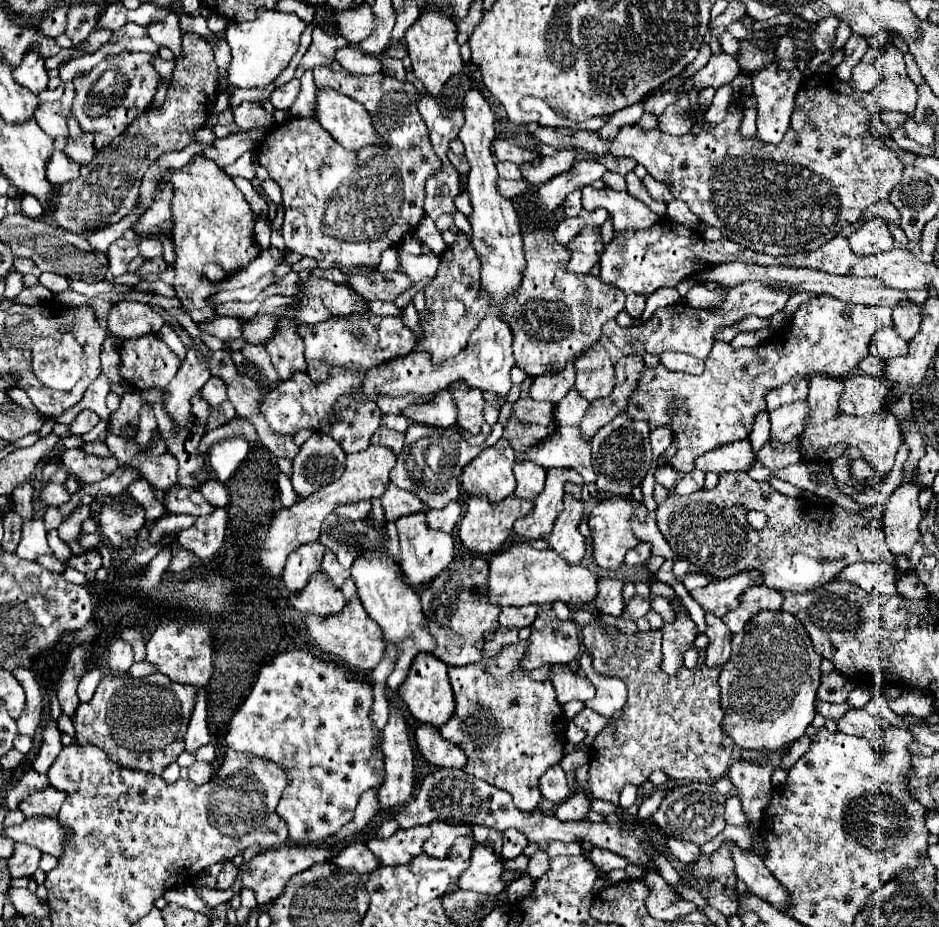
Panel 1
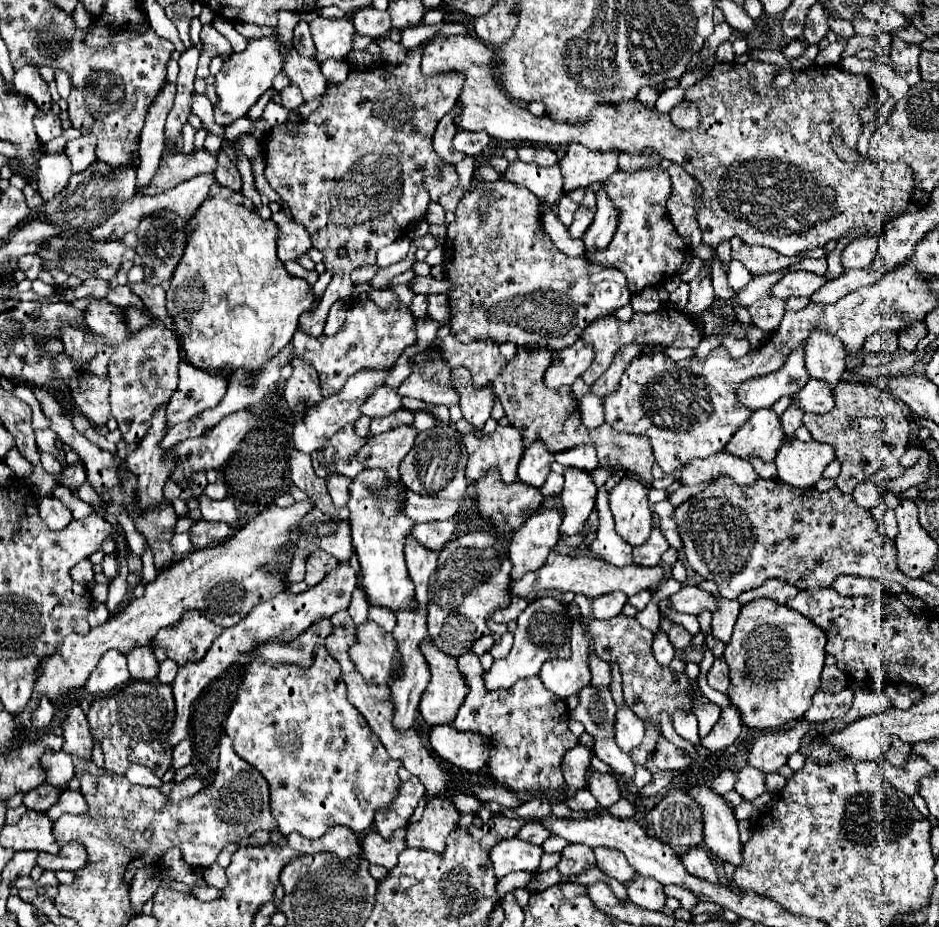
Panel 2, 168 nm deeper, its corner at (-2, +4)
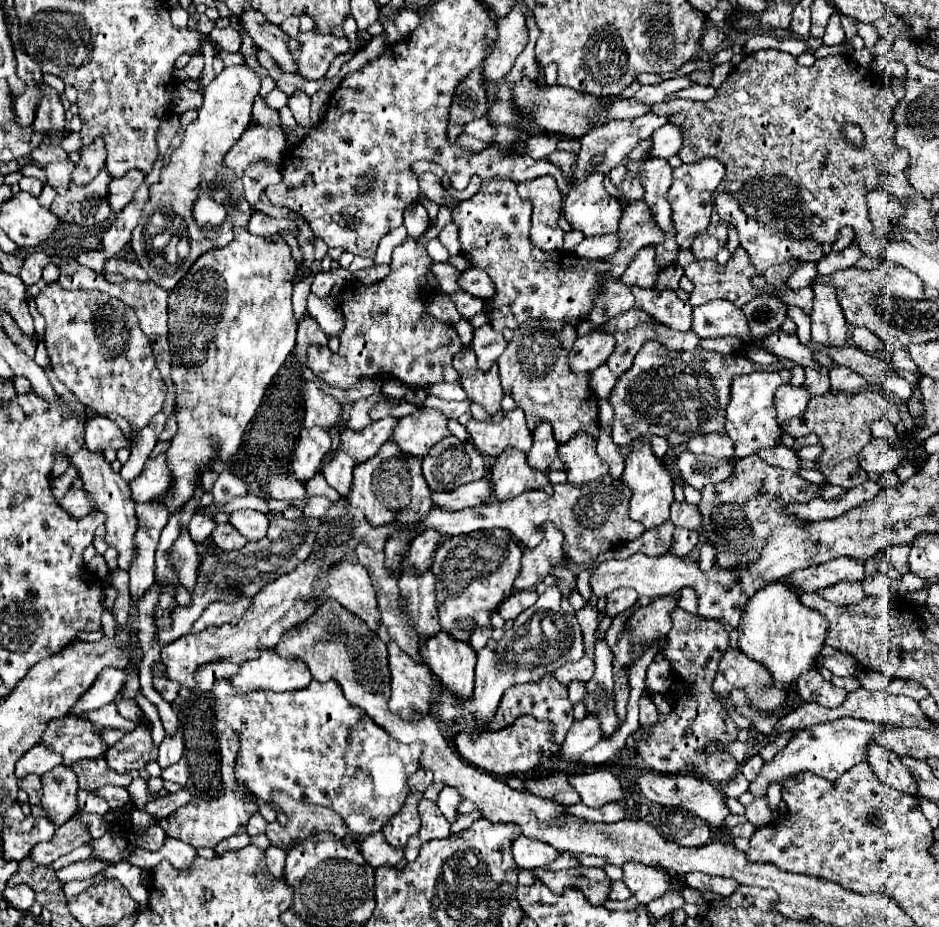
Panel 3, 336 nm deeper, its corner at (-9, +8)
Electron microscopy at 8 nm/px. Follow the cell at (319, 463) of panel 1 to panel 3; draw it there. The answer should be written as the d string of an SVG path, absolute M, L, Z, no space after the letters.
M384 418L368 424L360 432L344 428L340 432L340 444L336 452L346 452L356 464L362 464L378 454L380 446L386 442L386 438L390 438L390 430L396 424L398 424L396 418Z

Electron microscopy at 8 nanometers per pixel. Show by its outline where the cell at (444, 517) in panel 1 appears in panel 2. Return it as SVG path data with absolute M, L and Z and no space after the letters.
M443 520L443 522L423 522L417 524L413 530L415 540L421 542L421 546L427 546L427 550L441 550L453 536L455 520Z

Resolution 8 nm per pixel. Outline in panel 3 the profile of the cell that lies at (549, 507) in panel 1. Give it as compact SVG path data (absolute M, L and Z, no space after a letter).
M552 522L542 524L540 530L544 534L544 540L532 550L524 548L522 570L514 582L516 590L528 590L528 588L536 586L550 574L550 570L554 566L558 566L564 560L562 532Z

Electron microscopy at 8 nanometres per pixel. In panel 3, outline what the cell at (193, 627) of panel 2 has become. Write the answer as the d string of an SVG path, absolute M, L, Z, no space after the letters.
M248 598L236 602L236 604L222 604L222 602L214 602L210 604L202 616L194 622L192 630L206 630L208 626L222 626L222 624L230 624L236 626L244 614L244 610L248 608Z

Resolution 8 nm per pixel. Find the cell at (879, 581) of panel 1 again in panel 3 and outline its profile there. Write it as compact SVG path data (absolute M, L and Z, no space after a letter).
M836 582L834 586L828 586L824 590L824 598L830 600L830 602L838 602L838 604L856 604L860 600L866 598L866 592L864 592L864 586L862 582Z

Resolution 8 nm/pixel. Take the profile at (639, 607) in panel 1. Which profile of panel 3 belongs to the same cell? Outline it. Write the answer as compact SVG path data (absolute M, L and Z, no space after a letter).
M728 648L714 678L714 692L726 696L728 706L732 706L732 688L746 690L748 698L754 700L754 706L760 706L760 710L774 710L786 700L786 694L780 690L770 690L770 672L760 662L746 658L740 650Z

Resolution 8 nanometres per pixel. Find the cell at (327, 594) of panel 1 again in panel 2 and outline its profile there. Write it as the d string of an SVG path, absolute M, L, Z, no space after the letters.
M323 618L321 622L309 626L303 634L299 634L289 646L279 646L275 642L267 646L259 646L249 654L249 662L261 660L267 664L293 664L299 668L309 668L315 656L315 646L321 646L331 634L331 620Z

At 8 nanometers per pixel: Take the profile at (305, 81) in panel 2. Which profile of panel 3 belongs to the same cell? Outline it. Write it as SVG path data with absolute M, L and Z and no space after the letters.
M248 10L240 16L244 30L252 36L252 40L266 52L270 52L274 56L274 60L282 66L282 70L298 74L298 66L294 60L294 54L288 48L290 36L280 30L280 26L272 24L270 20L266 20L260 12Z

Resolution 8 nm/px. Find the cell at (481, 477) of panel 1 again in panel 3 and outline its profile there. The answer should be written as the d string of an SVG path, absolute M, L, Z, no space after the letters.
M520 408L504 412L504 420L500 424L470 420L466 430L470 432L474 446L490 458L498 458L498 454L508 446L520 452L530 452L532 448L532 432L528 430L524 412Z

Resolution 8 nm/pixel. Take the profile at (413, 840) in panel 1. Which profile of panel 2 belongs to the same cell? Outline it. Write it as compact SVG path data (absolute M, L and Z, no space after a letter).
M405 828L397 830L391 840L383 840L379 832L369 832L363 838L363 858L369 864L381 864L385 868L395 868L397 856L405 850Z

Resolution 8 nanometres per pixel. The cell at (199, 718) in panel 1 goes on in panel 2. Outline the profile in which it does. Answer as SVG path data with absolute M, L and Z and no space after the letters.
M185 738L183 742L179 742L173 748L173 760L171 760L171 770L179 770L183 766L187 766L193 758L193 742L191 738Z

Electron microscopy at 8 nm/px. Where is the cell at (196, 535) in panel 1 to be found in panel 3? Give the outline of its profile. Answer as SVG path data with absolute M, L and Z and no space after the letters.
M226 522L226 524L218 524L218 526L214 528L210 540L212 540L218 548L222 548L222 550L226 550L226 552L238 550L238 548L242 548L242 546L248 542L248 540L246 540L238 530L234 530L234 526L228 524L228 522Z

